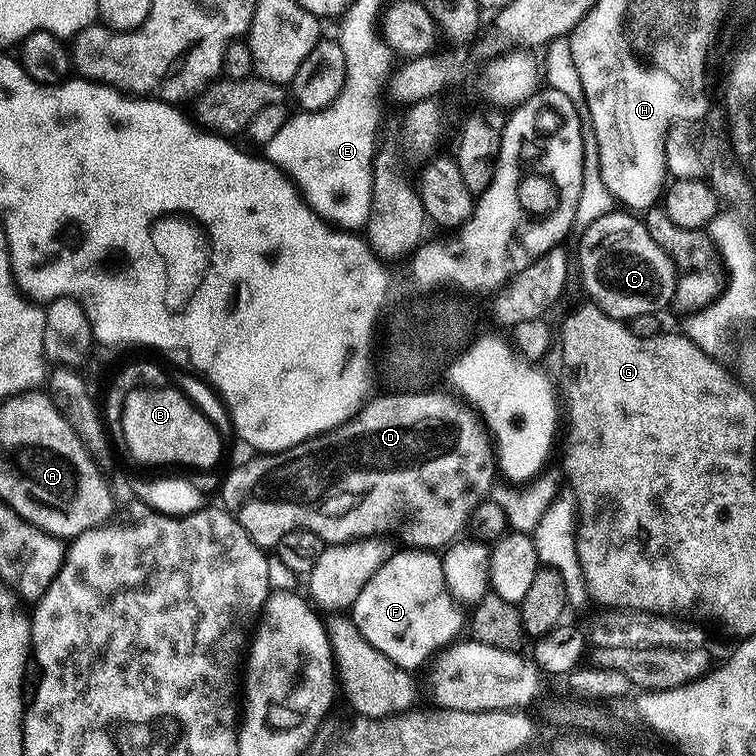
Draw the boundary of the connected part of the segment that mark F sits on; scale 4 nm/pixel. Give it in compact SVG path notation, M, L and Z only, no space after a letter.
M405 547L403 551L393 551L387 562L366 582L366 586L362 586L362 594L358 594L352 603L350 618L354 626L358 626L362 638L366 638L374 650L386 654L386 658L390 658L398 667L413 670L420 662L427 663L433 654L447 648L461 635L460 627L463 624L465 627L466 616L460 613L463 611L444 587L440 556L435 551L423 548Z

